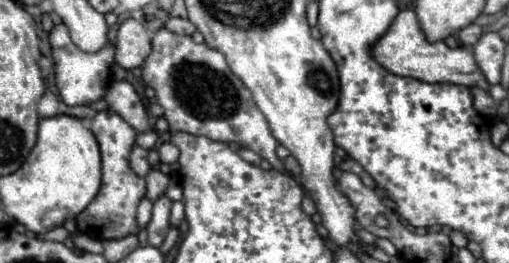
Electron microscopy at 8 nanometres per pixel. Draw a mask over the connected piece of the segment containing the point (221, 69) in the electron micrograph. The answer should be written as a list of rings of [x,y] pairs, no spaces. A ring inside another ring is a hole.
[[[160,29],[152,39],[152,53],[144,61],[142,79],[156,91],[158,105],[164,109],[172,133],[184,131],[204,135],[212,141],[248,147],[274,169],[284,171],[282,161],[276,157],[278,141],[274,139],[264,113],[254,103],[244,83],[230,71],[220,51],[210,49],[206,43],[194,43],[188,35]]]

